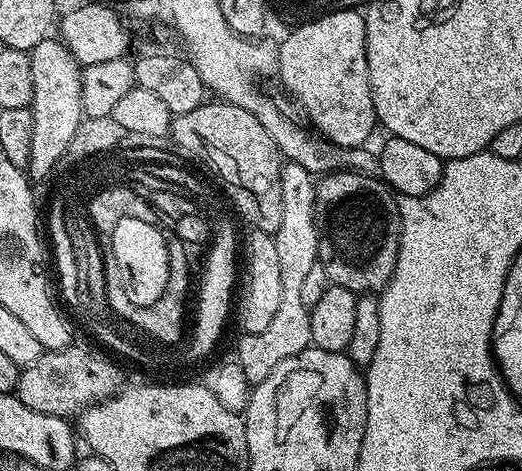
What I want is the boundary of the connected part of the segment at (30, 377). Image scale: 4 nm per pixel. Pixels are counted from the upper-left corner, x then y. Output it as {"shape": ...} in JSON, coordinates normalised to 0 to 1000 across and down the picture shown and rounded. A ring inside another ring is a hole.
{"shape":[[[149,726],[136,728],[132,739],[115,747],[82,745],[69,769],[48,775],[36,788],[31,839],[46,862],[54,862],[54,870],[128,887],[174,866],[178,858],[199,854],[234,830],[238,809],[232,786],[209,764],[211,756],[201,745],[195,747],[155,739]]]}

